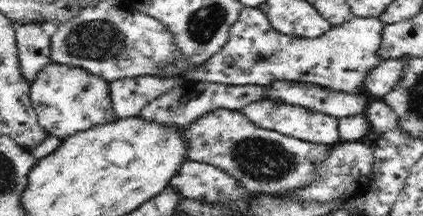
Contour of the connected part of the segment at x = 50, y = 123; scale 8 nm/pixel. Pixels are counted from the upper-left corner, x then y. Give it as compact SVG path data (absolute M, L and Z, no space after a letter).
M49 61L31 84L30 100L39 126L47 131L48 136L59 140L116 119L111 112L108 81L83 68Z

